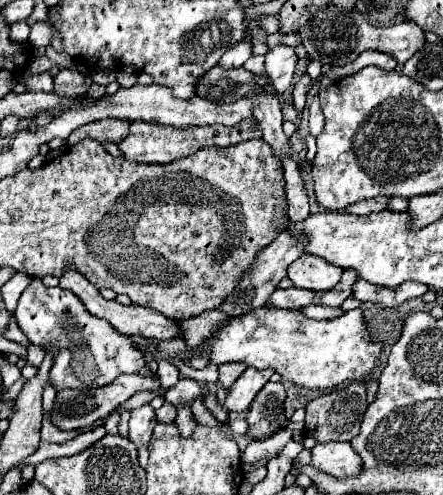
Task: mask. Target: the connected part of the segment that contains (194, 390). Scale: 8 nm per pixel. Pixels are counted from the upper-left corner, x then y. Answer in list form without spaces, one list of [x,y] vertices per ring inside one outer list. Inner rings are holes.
[[[182,378],[178,380],[176,386],[168,388],[166,392],[166,402],[172,402],[174,406],[180,406],[180,404],[190,404],[198,394],[202,394],[202,388],[196,380],[188,380],[188,378]]]

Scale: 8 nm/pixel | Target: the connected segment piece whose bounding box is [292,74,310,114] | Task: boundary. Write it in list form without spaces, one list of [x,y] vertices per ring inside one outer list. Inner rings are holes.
[[[304,74],[298,82],[296,82],[296,86],[294,86],[294,108],[302,114],[304,112],[304,106],[306,106],[306,90],[308,90],[308,84],[310,84],[310,76],[308,74]]]

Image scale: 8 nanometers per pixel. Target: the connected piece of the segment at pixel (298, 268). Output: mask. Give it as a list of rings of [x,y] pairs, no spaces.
[[[302,254],[296,262],[288,266],[288,278],[292,280],[292,284],[314,292],[326,292],[334,288],[342,272],[342,268],[332,266],[330,262],[310,254]]]

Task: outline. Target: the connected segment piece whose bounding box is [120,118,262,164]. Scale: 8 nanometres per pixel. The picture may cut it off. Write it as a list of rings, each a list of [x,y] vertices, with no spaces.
[[[254,118],[242,120],[236,126],[186,126],[186,128],[174,128],[174,126],[162,126],[162,124],[146,124],[144,120],[134,120],[130,126],[130,134],[120,142],[120,150],[124,152],[126,160],[134,162],[156,162],[156,164],[168,164],[182,156],[190,156],[200,148],[206,146],[234,146],[246,140],[262,138],[262,130],[258,124],[254,124]]]

